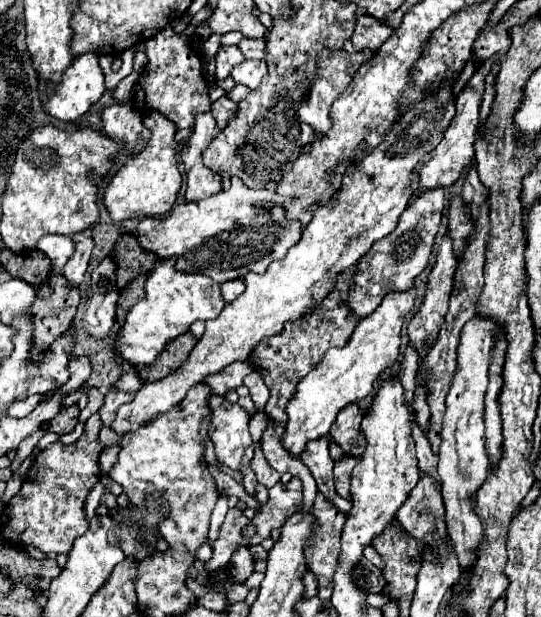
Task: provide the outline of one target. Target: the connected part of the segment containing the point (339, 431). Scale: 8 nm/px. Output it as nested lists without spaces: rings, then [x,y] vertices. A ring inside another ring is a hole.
[[[350,404],[346,406],[346,410],[340,410],[334,422],[334,430],[330,430],[332,440],[338,442],[348,456],[360,458],[366,450],[366,438],[360,428],[364,414],[366,412],[358,404]]]

